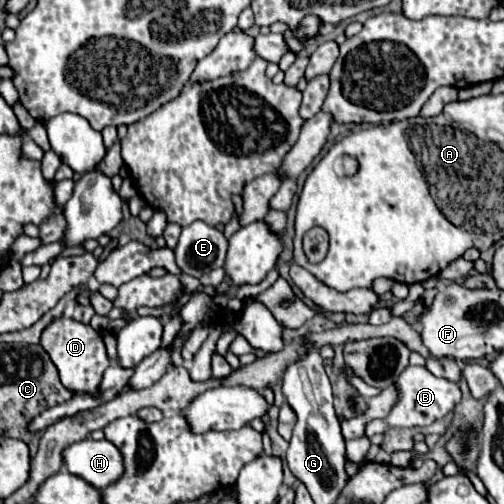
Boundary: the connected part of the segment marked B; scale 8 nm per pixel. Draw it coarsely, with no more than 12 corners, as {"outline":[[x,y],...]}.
{"outline":[[425,367],[395,381],[399,401],[367,437],[427,427],[461,401],[457,383]]}

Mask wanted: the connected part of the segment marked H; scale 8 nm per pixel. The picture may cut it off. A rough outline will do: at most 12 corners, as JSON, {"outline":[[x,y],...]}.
{"outline":[[107,439],[63,449],[63,465],[95,489],[123,475]]}

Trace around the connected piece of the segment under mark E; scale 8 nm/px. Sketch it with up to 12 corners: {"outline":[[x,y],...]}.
{"outline":[[203,221],[183,227],[175,247],[183,273],[223,267],[225,235]]}

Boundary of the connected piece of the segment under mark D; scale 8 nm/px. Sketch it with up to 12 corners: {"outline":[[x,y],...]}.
{"outline":[[61,315],[41,345],[73,393],[95,393],[111,365],[101,333]]}

